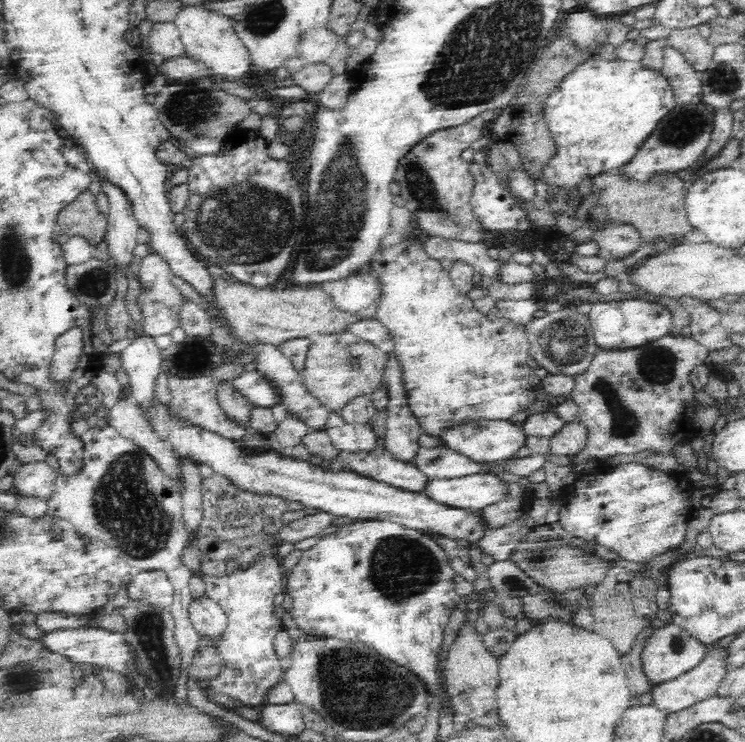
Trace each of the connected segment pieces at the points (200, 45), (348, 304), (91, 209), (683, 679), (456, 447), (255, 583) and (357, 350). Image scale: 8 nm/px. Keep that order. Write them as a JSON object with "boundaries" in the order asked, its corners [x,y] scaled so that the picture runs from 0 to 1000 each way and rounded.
{"boundaries":[[[[244,8],[234,27],[248,59],[247,75],[258,77],[266,84],[283,92],[283,100],[298,102],[301,108],[311,111],[323,109],[336,97],[338,82],[330,61],[314,42],[314,26],[293,19],[279,11],[262,8]]],[[[503,367],[472,369],[439,385],[448,411],[486,430],[505,427],[511,403],[511,380]]],[[[115,255],[94,272],[75,294],[85,315],[113,319],[123,333],[132,332],[144,314],[144,291],[129,276],[129,264]]],[[[948,873],[945,887],[918,908],[909,911],[905,916],[878,923],[874,930],[877,938],[875,949],[883,953],[883,957],[894,960],[897,964],[919,954],[926,954],[936,946],[942,946],[948,941],[953,941],[962,935],[965,925],[974,908],[977,908],[979,889],[977,880],[973,873]]],[[[634,567],[612,573],[597,580],[589,590],[597,602],[615,609],[639,623],[668,623],[683,620],[695,609],[697,604],[706,601],[702,574],[693,574],[686,567]]],[[[370,748],[356,749],[338,759],[330,768],[314,768],[301,775],[271,774],[268,778],[277,786],[275,803],[289,809],[305,827],[303,846],[290,861],[289,869],[299,887],[299,895],[295,908],[279,918],[282,930],[293,935],[306,935],[310,942],[322,943],[322,949],[328,949],[329,953],[348,956],[354,950],[361,930],[379,919],[383,907],[376,896],[376,887],[368,877],[368,857],[381,842],[376,833],[368,830],[368,805],[381,798],[385,784],[376,753]]],[[[468,446],[427,454],[412,473],[407,518],[432,547],[443,555],[455,555],[468,539],[498,532],[511,520],[522,477]]]]}

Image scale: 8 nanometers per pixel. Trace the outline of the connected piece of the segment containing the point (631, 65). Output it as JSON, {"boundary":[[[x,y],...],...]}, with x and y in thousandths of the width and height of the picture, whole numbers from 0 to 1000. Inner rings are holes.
{"boundary":[[[792,75],[764,97],[754,111],[734,129],[730,158],[736,166],[748,204],[745,212],[730,225],[729,245],[738,255],[758,252],[764,257],[764,275],[776,275],[773,248],[783,241],[792,244],[803,235],[826,232],[840,224],[859,202],[883,166],[907,143],[905,123],[897,104],[886,94],[875,94],[860,84],[813,81],[808,75]]]}

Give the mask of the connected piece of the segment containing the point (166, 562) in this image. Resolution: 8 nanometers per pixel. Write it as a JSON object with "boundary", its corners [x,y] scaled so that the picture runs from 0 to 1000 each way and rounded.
{"boundary":[[[132,566],[126,577],[119,577],[107,588],[107,594],[113,601],[111,628],[105,639],[75,643],[70,666],[63,671],[63,693],[94,702],[109,722],[138,729],[146,737],[160,740],[174,763],[183,763],[193,771],[220,770],[224,774],[235,796],[232,813],[227,819],[235,833],[234,863],[243,876],[243,903],[248,906],[235,926],[251,927],[250,907],[260,881],[268,873],[266,863],[270,857],[252,833],[252,822],[258,811],[252,783],[260,771],[246,759],[246,744],[252,735],[252,718],[247,712],[246,674],[239,654],[217,636],[212,624],[207,623],[207,619],[191,604],[161,588],[146,567]]]}

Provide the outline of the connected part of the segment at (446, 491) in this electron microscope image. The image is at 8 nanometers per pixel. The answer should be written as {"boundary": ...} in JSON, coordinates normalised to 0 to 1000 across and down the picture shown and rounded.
{"boundary":[[[663,637],[631,639],[604,647],[580,646],[570,658],[570,664],[585,677],[636,689],[674,675],[682,662],[682,650]]]}

